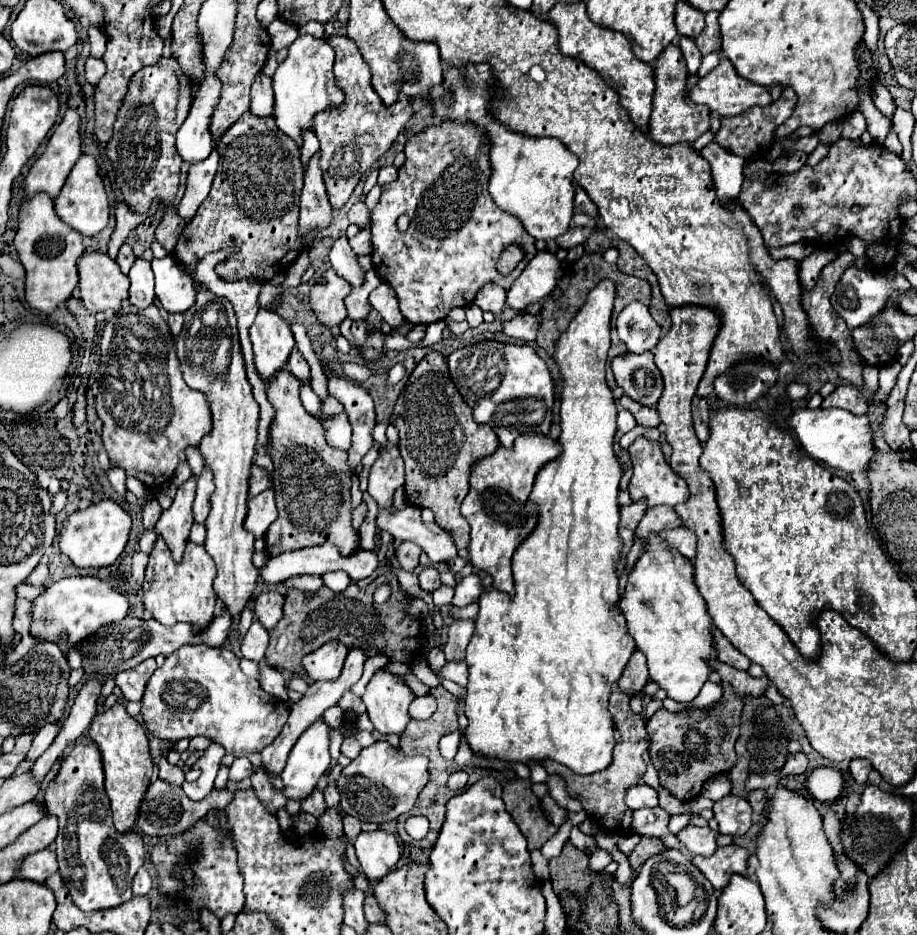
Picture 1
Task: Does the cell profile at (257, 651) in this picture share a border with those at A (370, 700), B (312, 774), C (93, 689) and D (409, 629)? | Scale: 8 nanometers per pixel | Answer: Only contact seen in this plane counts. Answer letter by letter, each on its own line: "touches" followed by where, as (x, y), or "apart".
A: apart
B: apart
C: apart
D: touches (267, 645)

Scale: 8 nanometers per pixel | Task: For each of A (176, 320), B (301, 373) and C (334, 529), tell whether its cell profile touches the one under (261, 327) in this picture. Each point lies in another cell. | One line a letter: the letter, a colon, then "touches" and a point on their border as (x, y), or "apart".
A: apart
B: touches (289, 356)
C: touches (277, 373)

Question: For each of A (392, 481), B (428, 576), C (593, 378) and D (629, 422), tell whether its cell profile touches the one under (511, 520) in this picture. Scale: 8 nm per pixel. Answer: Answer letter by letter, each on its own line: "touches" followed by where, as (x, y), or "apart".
A: apart
B: apart
C: touches (511, 560)
D: apart

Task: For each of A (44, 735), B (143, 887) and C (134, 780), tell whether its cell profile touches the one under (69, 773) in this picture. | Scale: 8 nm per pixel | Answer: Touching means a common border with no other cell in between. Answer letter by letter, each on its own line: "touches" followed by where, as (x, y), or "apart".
A: apart
B: touches (132, 881)
C: touches (106, 792)

